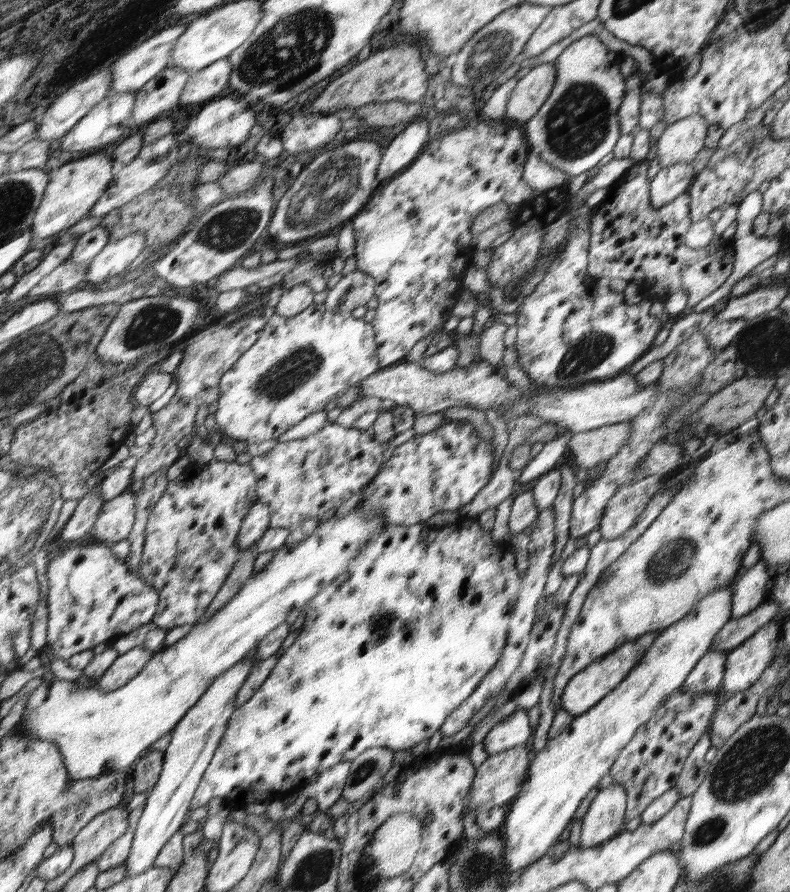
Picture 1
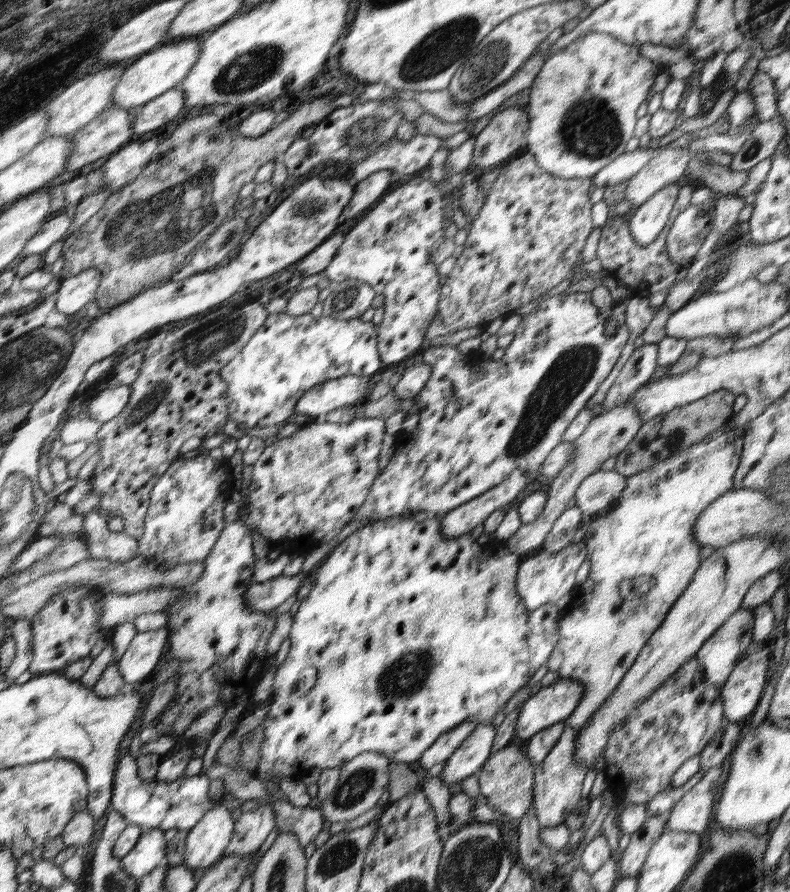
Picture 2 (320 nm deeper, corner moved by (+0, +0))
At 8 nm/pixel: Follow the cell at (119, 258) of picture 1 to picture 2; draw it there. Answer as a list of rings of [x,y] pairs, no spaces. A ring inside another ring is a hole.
[[[89,268],[76,276],[71,276],[61,281],[55,307],[58,312],[70,315],[79,312],[94,299],[101,274],[95,268]]]

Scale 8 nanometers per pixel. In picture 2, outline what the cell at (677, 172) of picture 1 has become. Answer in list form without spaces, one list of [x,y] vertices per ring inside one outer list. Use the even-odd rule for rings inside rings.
[[[670,184],[633,210],[634,215],[628,222],[628,226],[632,238],[640,246],[648,246],[667,229],[667,222],[680,190],[682,187],[678,184]]]

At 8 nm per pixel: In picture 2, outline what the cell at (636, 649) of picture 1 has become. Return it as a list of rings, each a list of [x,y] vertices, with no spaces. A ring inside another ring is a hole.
[[[559,679],[550,686],[542,687],[536,694],[524,701],[521,706],[518,720],[515,724],[513,736],[518,740],[528,740],[548,729],[549,726],[564,722],[581,704],[581,696],[585,693],[585,686],[577,680]]]

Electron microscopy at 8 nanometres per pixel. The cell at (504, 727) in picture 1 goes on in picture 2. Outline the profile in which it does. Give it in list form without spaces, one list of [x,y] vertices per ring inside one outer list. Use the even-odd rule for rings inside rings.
[[[492,724],[476,727],[474,732],[462,741],[455,753],[445,760],[444,768],[437,777],[445,784],[452,785],[472,776],[492,754],[496,736],[497,730]]]

